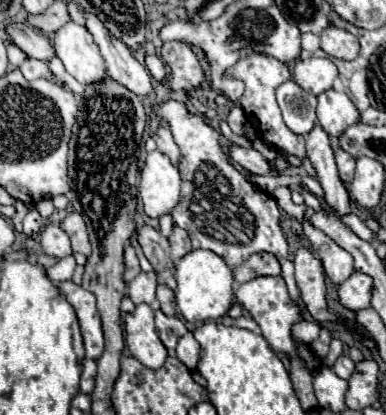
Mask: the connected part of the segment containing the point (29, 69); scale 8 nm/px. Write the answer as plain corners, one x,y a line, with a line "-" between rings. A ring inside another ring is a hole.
28,58
22,66
20,66
22,74
26,80
36,80
36,78
46,78
46,80
52,80
60,86
64,86
60,80
54,78
54,74
50,72
50,62
48,60
36,60
36,58

